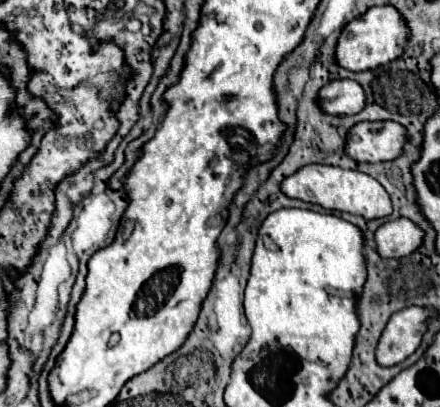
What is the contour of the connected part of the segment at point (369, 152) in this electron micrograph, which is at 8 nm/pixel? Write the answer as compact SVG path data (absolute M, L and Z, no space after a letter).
M359 122L347 134L347 154L357 162L387 162L403 154L407 128L397 122Z

